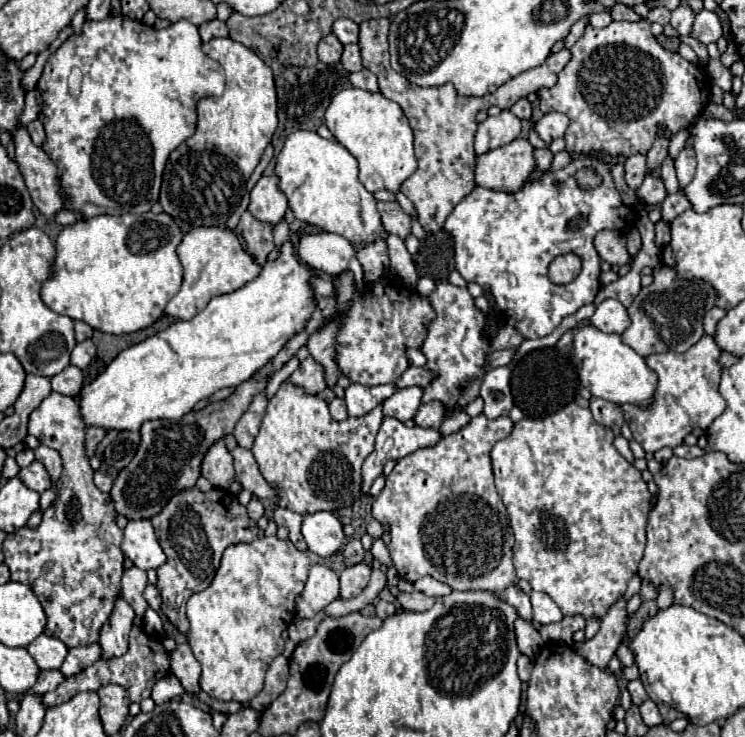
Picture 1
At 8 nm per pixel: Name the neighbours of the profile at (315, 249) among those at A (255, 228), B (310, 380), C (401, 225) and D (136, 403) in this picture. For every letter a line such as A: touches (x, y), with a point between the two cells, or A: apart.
A: apart
B: apart
C: apart
D: touches (299, 258)

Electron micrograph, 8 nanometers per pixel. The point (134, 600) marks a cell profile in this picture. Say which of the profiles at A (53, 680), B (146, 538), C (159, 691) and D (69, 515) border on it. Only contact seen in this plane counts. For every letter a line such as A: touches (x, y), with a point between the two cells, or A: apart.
A: apart
B: touches (139, 568)
C: apart
D: touches (120, 583)

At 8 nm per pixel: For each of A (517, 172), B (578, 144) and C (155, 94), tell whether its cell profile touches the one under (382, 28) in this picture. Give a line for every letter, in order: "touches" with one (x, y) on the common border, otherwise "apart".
A: touches (473, 171)
B: touches (558, 72)
C: apart

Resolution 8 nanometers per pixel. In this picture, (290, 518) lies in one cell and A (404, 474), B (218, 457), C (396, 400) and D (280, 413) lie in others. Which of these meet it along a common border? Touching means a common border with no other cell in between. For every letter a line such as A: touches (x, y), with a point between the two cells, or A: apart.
A: apart
B: apart
C: apart
D: touches (290, 509)

